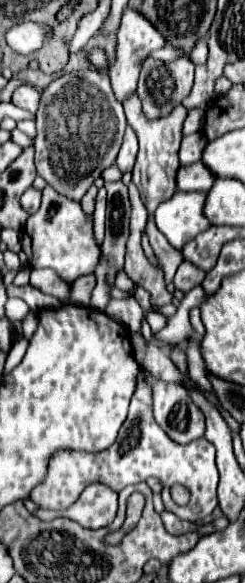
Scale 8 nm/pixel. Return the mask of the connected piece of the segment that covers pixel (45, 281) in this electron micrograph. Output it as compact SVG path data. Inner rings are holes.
M32 269L30 285L40 289L42 293L54 295L60 301L68 299L68 293L70 293L70 285L62 283L62 279L58 279L58 275L50 269Z

